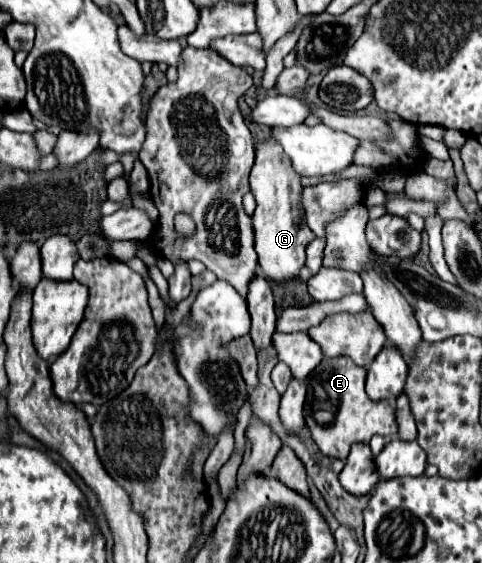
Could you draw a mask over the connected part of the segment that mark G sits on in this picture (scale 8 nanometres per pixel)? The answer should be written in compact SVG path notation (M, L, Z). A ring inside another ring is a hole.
M273 137L255 141L255 165L249 175L251 193L257 201L253 213L253 229L257 229L255 251L259 265L267 279L283 281L299 275L305 265L305 249L315 239L315 233L305 223L305 211L301 207L301 175L295 173L281 145Z

